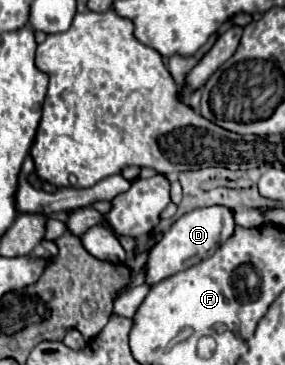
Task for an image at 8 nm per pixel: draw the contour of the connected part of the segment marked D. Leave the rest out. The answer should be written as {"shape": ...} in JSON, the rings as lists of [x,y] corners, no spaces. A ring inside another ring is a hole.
{"shape":[[[201,207],[191,213],[185,213],[151,249],[147,283],[149,285],[159,283],[179,271],[197,265],[201,259],[207,259],[209,255],[213,255],[217,247],[221,247],[229,239],[229,235],[233,235],[233,231],[235,231],[235,219],[233,219],[233,211],[227,207]]]}

